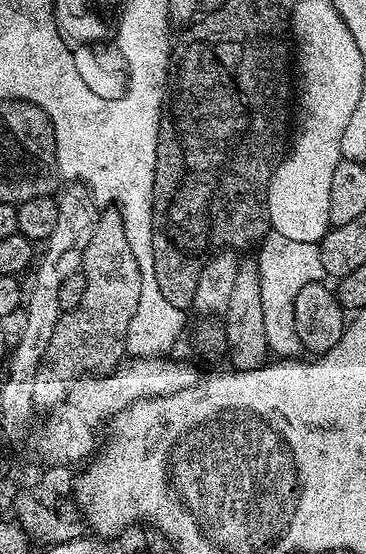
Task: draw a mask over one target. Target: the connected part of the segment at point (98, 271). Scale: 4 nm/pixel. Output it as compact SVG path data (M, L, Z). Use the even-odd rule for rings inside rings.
M109 207L100 210L95 231L82 253L79 271L87 279L87 291L83 291L83 303L79 303L79 307L62 312L46 354L39 363L33 401L38 410L56 409L78 381L90 375L112 373L126 356L125 337L139 307L141 280L120 212Z

